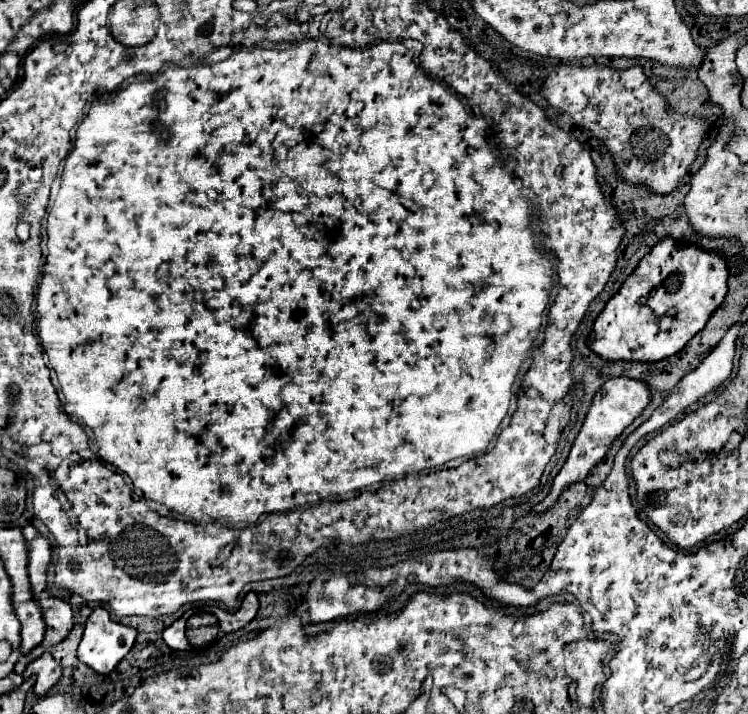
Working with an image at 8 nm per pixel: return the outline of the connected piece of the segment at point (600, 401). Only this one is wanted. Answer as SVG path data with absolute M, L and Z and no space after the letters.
M616 377L616 379L608 379L600 389L598 393L594 395L592 399L592 405L586 413L586 419L584 419L584 425L578 433L578 437L574 439L574 445L570 449L570 455L564 463L564 467L560 469L560 473L554 477L554 483L552 483L552 489L548 493L548 497L544 501L540 501L538 505L534 505L534 513L544 513L548 511L556 501L558 497L562 495L564 489L568 489L570 485L574 483L580 483L588 477L588 473L598 465L598 461L602 461L602 457L606 455L606 451L610 449L612 441L644 411L644 407L648 405L650 401L650 391L648 387L644 387L644 383L636 381L636 379L628 379L628 377Z

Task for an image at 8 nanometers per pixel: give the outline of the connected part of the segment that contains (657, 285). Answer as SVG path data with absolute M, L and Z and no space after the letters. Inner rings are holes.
M662 239L652 251L638 263L634 273L622 283L620 291L606 303L604 311L598 315L592 327L592 335L588 339L588 345L592 343L596 351L600 351L600 357L606 361L644 361L654 363L660 359L666 359L670 355L676 355L682 351L682 347L706 325L714 309L722 303L724 295L728 291L728 267L724 259L716 253L706 253L698 247L684 245L676 239ZM670 275L678 275L680 287L676 293L668 293L664 287L664 281ZM670 309L676 309L674 315L668 315Z

